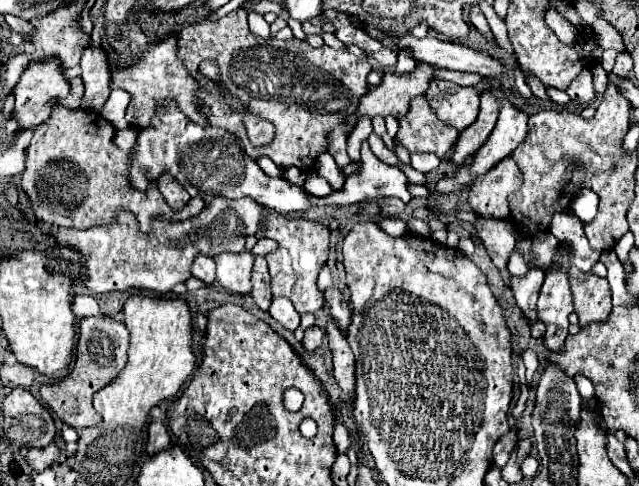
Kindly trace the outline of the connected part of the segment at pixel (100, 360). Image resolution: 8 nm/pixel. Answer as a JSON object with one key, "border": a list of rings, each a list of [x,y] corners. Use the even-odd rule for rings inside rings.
{"border":[[[89,316],[79,322],[79,344],[77,344],[77,360],[71,374],[55,384],[41,386],[41,398],[45,406],[49,406],[67,426],[81,430],[93,426],[101,416],[93,410],[93,394],[107,386],[111,380],[127,364],[127,348],[129,348],[129,332],[125,324],[115,322],[109,316]]]}

